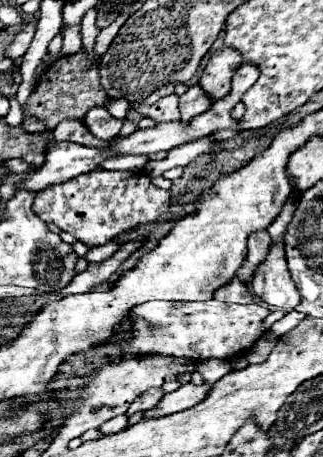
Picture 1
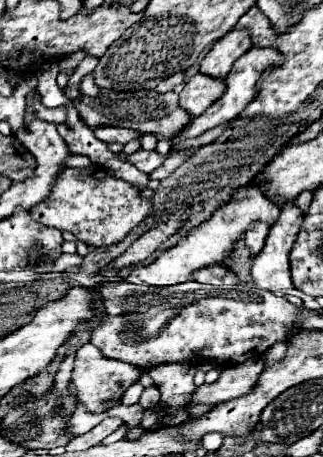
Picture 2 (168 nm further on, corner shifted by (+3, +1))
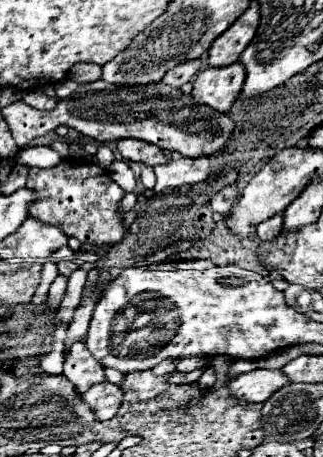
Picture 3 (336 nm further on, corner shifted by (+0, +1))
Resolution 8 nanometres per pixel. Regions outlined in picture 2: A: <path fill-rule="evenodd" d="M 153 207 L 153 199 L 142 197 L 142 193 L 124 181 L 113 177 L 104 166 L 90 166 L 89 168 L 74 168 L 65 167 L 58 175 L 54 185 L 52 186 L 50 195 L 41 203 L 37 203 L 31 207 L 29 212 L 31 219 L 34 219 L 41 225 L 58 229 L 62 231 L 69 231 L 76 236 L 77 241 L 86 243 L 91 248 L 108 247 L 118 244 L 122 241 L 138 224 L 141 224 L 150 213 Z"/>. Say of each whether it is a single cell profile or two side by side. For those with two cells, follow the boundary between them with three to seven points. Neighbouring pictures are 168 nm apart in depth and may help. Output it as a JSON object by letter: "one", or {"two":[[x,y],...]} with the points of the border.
{"A":"one"}

